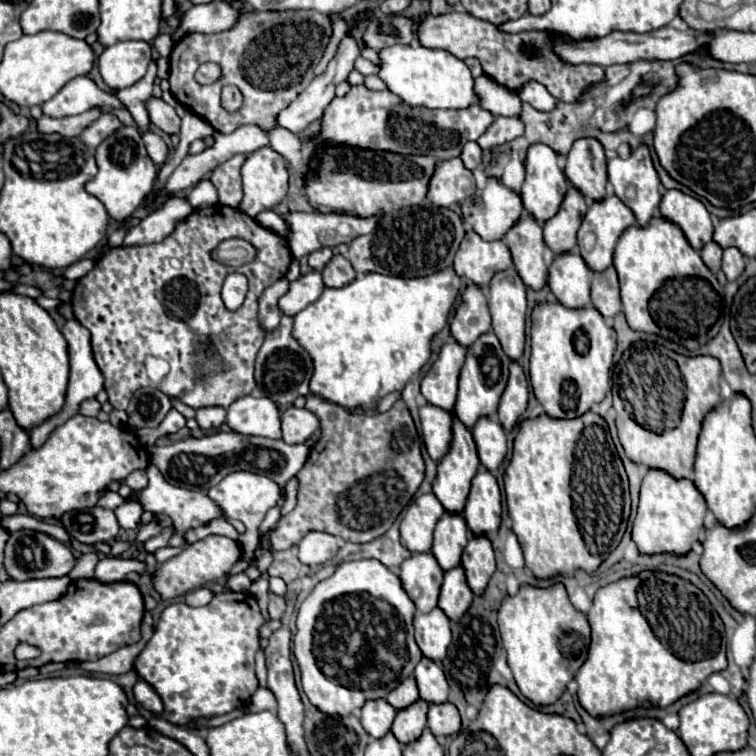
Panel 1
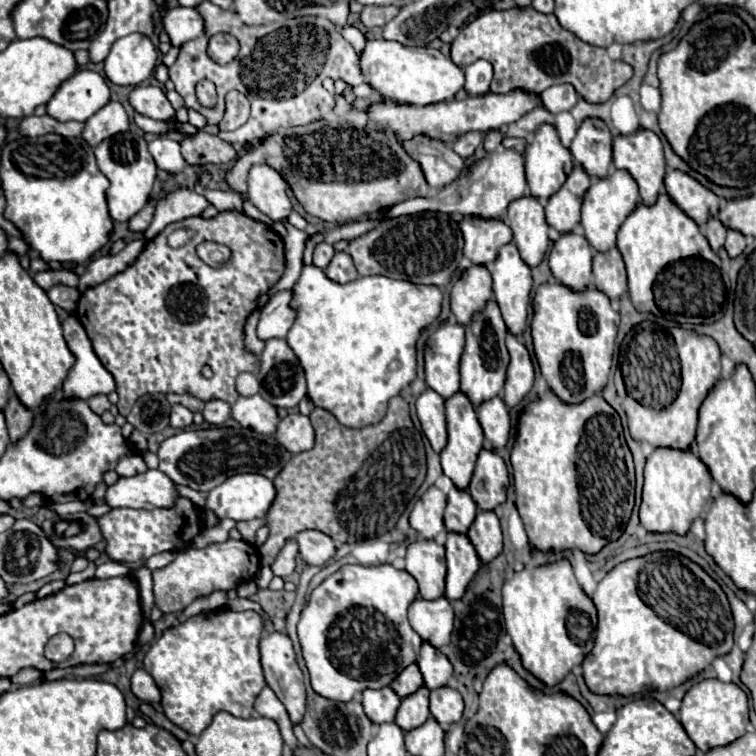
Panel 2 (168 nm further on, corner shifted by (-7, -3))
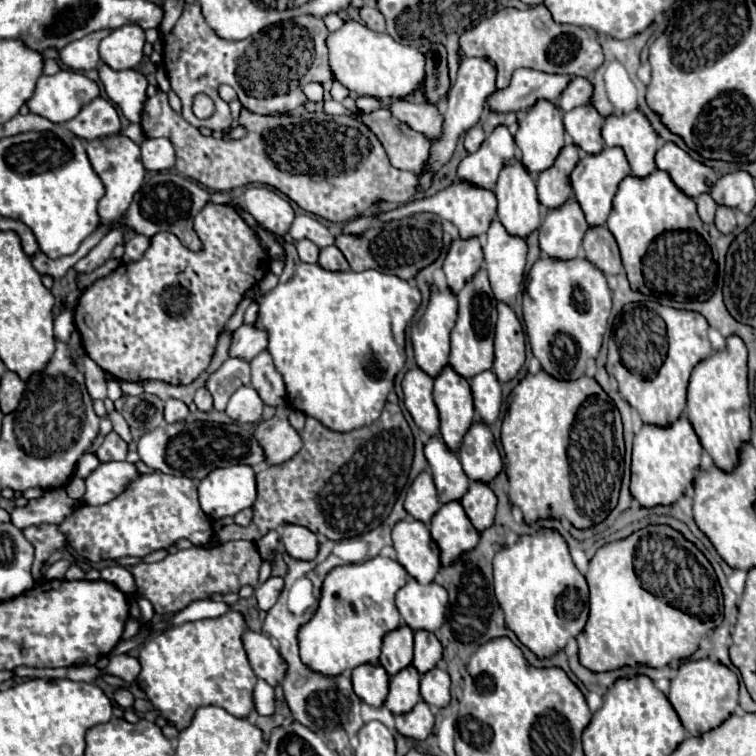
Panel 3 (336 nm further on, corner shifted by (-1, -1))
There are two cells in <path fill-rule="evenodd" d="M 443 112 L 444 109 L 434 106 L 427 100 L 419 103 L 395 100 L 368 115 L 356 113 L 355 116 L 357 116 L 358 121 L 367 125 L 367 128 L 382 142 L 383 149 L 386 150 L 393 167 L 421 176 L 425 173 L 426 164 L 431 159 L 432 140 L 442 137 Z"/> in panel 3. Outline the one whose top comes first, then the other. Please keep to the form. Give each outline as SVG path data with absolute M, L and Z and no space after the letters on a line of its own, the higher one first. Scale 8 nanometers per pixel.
M395 100L390 101L386 108L399 121L403 121L414 131L429 137L430 140L442 137L444 109L441 109L441 107L434 106L434 104L427 102L427 100L420 101L419 103Z
M383 105L381 109L373 111L366 115L356 113L356 119L367 125L367 128L371 130L378 137L378 140L382 142L383 149L386 150L387 156L390 159L390 164L397 169L411 171L416 176L421 176L426 171L426 164L431 159L432 140L429 137L414 131L403 121L399 121L394 117L390 110Z

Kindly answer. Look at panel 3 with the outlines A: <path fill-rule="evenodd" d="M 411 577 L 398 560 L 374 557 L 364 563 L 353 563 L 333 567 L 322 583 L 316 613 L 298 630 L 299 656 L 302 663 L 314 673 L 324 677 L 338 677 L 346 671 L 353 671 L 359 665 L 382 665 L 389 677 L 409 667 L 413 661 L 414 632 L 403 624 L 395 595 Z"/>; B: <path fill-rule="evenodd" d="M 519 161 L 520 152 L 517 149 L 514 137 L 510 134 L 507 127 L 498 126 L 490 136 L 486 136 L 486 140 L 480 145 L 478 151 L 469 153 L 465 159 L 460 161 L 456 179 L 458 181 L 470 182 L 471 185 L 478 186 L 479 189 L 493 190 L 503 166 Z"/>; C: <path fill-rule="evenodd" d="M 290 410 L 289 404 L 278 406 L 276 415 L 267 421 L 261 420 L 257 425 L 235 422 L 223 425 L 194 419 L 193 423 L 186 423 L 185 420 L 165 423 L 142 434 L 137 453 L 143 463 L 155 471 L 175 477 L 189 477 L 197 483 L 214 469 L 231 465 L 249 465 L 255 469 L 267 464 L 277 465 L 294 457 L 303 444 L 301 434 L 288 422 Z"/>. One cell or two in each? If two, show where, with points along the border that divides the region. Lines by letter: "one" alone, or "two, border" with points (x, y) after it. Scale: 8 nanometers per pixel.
A: two, border (402, 624), (391, 630), (382, 639), (381, 652), (378, 657), (379, 663)
B: one
C: two, border (255, 425), (253, 436), (263, 448), (267, 463)

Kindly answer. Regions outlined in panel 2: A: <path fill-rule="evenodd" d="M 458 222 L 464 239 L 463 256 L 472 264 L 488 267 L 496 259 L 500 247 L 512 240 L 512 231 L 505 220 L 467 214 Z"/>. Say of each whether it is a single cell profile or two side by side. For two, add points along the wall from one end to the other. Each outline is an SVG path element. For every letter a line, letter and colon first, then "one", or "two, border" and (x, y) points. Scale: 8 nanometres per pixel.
A: one

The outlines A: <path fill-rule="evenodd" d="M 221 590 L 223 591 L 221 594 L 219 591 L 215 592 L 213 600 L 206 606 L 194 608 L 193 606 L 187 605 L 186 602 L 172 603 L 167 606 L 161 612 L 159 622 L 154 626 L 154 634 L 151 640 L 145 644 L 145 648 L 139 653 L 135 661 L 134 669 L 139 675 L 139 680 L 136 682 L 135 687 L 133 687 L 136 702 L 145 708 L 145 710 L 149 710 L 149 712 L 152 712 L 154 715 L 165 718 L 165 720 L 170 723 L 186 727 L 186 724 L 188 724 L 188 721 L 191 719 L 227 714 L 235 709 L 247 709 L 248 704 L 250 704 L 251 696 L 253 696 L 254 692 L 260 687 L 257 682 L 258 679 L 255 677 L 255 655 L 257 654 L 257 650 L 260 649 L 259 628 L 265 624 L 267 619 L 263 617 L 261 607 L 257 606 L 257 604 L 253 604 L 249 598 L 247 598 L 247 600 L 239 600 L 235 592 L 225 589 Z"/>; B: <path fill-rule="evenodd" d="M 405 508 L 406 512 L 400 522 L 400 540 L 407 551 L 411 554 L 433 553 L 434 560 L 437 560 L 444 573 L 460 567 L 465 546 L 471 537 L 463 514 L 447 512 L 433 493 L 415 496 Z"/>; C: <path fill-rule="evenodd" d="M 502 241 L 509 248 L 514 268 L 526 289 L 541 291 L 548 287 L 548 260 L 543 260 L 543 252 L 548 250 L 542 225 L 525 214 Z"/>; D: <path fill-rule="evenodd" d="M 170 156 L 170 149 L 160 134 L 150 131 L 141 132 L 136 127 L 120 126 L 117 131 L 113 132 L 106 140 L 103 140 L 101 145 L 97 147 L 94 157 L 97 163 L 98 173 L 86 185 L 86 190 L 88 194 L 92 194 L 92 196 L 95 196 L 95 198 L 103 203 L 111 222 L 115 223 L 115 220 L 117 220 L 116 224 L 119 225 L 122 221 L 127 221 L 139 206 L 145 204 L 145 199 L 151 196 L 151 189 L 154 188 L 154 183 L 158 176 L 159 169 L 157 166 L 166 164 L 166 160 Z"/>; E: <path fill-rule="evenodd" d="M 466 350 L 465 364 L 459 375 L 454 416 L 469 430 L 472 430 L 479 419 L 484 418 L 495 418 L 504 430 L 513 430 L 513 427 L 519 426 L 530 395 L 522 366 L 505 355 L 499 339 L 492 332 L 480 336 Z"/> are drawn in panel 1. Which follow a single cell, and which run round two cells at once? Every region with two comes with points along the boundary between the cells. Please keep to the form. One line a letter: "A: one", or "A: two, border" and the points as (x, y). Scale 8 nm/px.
A: two, border (139, 679), (145, 681), (160, 697), (163, 706), (162, 716)
B: two, border (445, 510), (434, 527), (431, 552)
C: one
D: two, border (142, 132), (141, 139), (144, 148), (156, 166)
E: two, border (512, 362), (509, 365), (508, 379), (497, 404), (495, 417)

